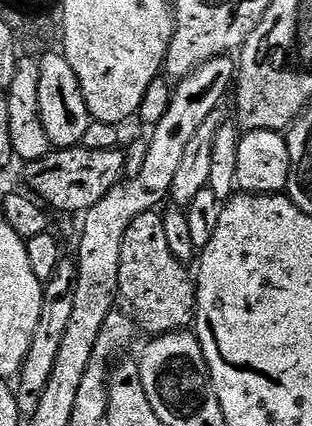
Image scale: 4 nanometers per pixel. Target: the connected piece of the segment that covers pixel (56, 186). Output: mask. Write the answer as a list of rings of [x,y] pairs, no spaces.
[[[82,146],[58,148],[46,154],[46,158],[27,161],[23,165],[23,187],[37,201],[43,202],[49,209],[57,208],[60,212],[89,212],[108,191],[120,183],[124,176],[124,152],[114,150],[86,150]]]

